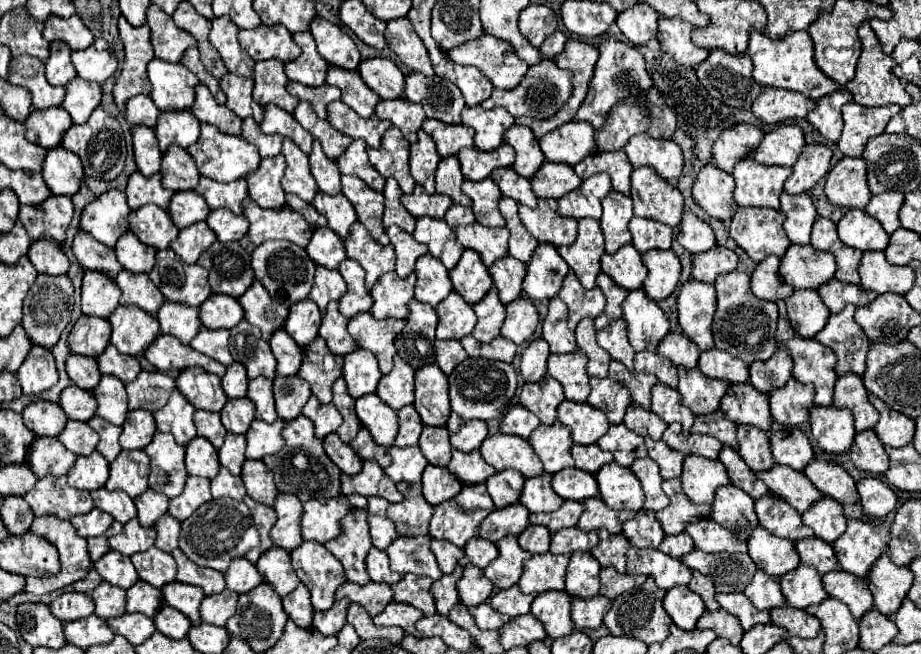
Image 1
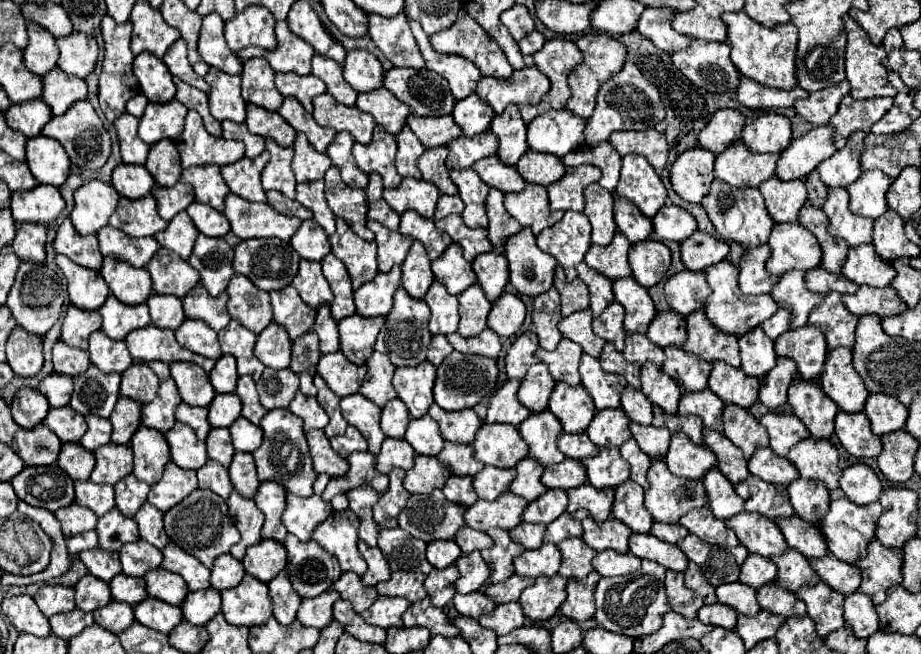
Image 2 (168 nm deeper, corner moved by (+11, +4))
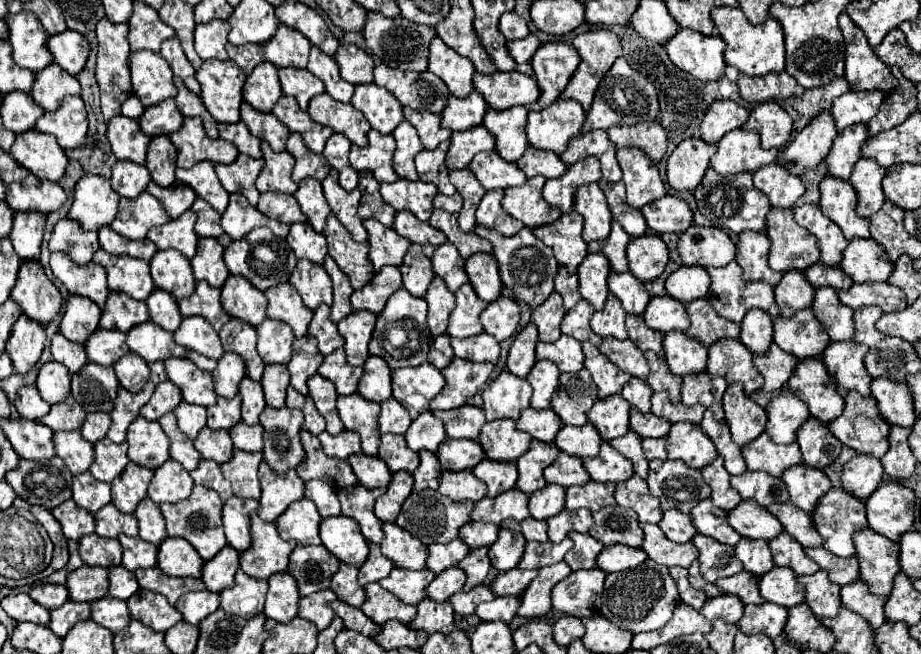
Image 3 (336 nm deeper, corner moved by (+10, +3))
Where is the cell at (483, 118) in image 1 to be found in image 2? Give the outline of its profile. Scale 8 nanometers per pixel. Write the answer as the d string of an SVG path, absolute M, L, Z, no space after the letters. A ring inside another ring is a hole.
M471 94L471 96L455 102L451 116L457 122L457 126L461 126L463 134L467 138L473 138L473 136L489 130L489 124L493 120L495 112L491 106L485 106L475 94Z

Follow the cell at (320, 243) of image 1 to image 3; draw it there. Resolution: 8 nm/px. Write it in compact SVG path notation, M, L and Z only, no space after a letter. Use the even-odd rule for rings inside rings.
M308 223L290 225L286 241L292 247L296 259L308 259L316 265L322 265L326 257L326 239L322 233L316 233Z

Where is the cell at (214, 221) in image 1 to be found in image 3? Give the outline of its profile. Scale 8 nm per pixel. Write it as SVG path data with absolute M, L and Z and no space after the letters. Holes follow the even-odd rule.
M196 199L192 211L198 215L196 221L196 235L198 237L220 237L224 231L220 227L220 213L214 211L204 199Z

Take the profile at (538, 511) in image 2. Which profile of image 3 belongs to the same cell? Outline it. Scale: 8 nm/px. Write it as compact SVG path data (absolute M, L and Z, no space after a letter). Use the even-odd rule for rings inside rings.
M546 485L530 495L530 515L534 519L550 519L564 509L564 487Z

